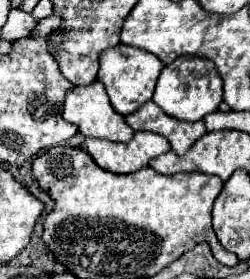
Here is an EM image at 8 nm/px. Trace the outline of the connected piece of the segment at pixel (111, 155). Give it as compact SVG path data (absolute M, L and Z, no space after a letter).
M136 132L128 142L86 138L84 150L100 168L114 174L130 174L148 166L152 158L168 152L170 142L154 132Z

